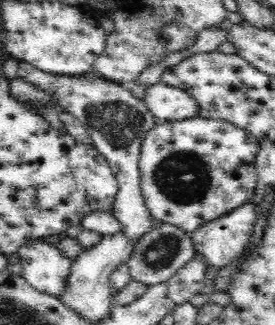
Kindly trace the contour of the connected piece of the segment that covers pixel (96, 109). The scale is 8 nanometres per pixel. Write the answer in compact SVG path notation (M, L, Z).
M19 61L18 67L17 75L40 89L49 89L49 93L53 93L53 97L57 98L57 103L88 130L95 149L106 158L119 183L112 211L122 224L121 231L130 240L138 242L138 238L153 230L150 210L146 208L138 172L142 139L155 124L152 112L142 104L142 100L130 94L129 86L114 84L102 78L44 73L24 61Z

